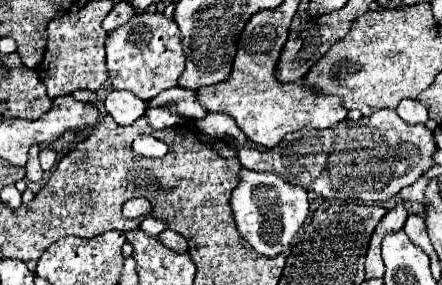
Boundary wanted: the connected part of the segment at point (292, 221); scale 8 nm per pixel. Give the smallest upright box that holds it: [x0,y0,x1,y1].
[230,168,308,258]

